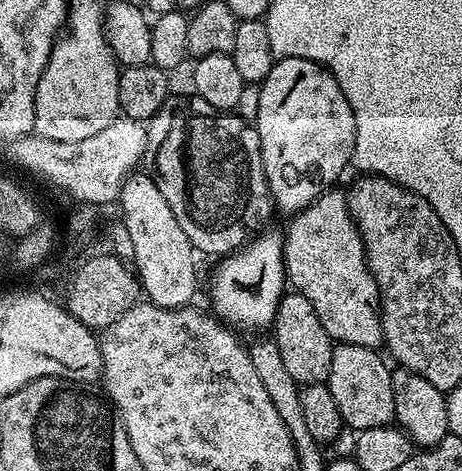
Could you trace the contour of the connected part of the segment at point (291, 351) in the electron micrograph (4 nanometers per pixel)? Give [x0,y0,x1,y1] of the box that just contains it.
[271,291,335,386]

